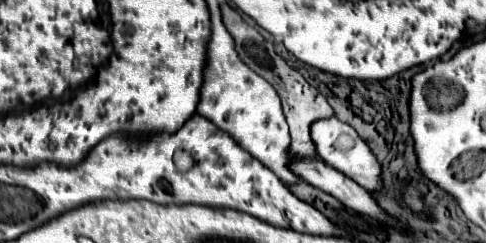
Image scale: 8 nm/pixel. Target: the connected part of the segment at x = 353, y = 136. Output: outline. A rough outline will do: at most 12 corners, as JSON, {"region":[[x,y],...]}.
{"region":[[337,117],[311,125],[327,165],[369,193],[385,189],[365,141]]}

